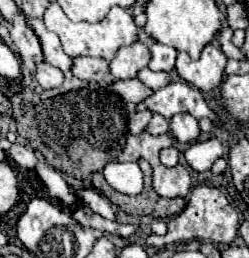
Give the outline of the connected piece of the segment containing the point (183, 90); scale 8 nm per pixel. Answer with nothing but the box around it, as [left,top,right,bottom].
[135,81,217,123]

